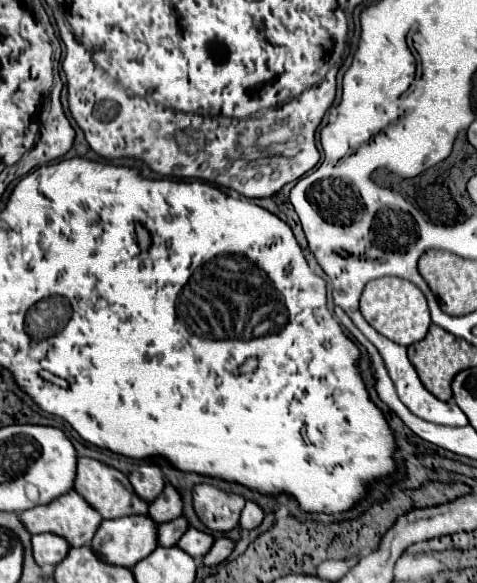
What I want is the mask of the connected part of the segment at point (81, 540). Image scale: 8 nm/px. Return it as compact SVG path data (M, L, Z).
M65 493L61 495L59 499L55 499L53 503L47 503L47 505L37 505L29 511L23 511L19 515L21 523L25 525L25 529L31 533L31 535L37 535L37 533L55 533L59 537L63 537L69 547L85 547L89 545L89 541L93 539L93 533L97 531L97 525L101 525L101 515L89 505L83 501L83 497L79 493Z

